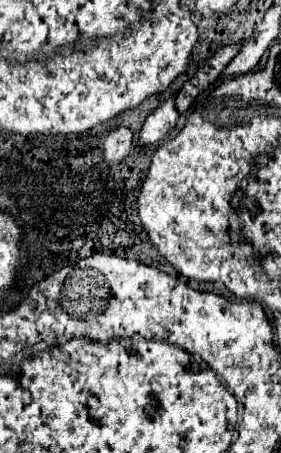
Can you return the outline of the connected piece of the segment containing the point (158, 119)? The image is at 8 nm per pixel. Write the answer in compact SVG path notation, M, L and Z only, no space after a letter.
M169 97L145 119L143 129L139 133L141 145L163 141L175 129L177 119L179 119L179 111L175 107L175 97Z

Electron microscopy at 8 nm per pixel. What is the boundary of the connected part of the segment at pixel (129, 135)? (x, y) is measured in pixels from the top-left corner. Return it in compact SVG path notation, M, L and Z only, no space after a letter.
M117 127L111 131L103 143L105 159L123 161L133 149L133 131L129 127Z

